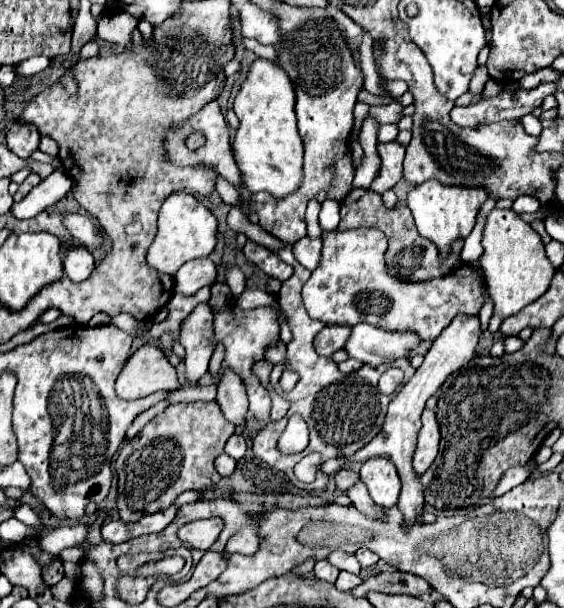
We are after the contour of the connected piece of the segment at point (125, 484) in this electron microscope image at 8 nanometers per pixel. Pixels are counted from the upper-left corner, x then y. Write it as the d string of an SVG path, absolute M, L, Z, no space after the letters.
M216 402L170 404L152 418L138 436L128 440L118 458L118 514L124 522L136 522L146 512L168 508L178 494L186 490L202 490L220 480L214 458L224 452L226 438L236 426L228 422Z

